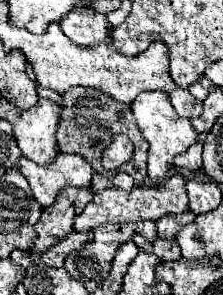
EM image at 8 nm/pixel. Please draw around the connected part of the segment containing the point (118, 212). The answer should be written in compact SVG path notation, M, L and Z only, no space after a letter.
M172 175L166 179L162 187L136 187L132 193L124 193L118 189L104 189L94 193L94 199L86 205L86 209L74 219L74 231L88 233L104 223L128 223L128 221L158 221L166 215L180 215L188 209L186 181L180 175Z

